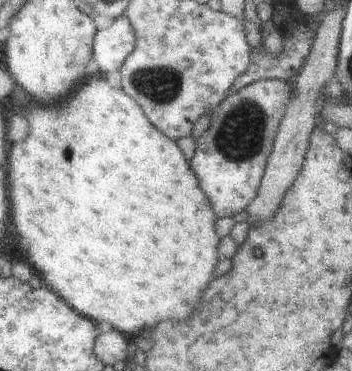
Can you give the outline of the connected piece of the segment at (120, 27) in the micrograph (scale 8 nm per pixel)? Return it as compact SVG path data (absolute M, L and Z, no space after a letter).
M127 16L118 17L111 26L95 34L91 70L104 76L118 72L134 50L135 42L136 35Z

